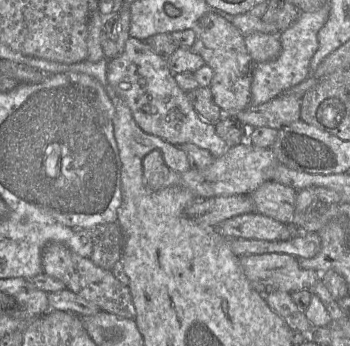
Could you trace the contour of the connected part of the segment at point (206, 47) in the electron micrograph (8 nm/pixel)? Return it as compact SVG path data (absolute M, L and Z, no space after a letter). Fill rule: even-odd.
M215 13L203 15L193 29L196 39L192 49L199 54L213 72L210 90L215 104L223 117L233 117L251 103L251 83L255 67L244 41L243 35L232 23Z

